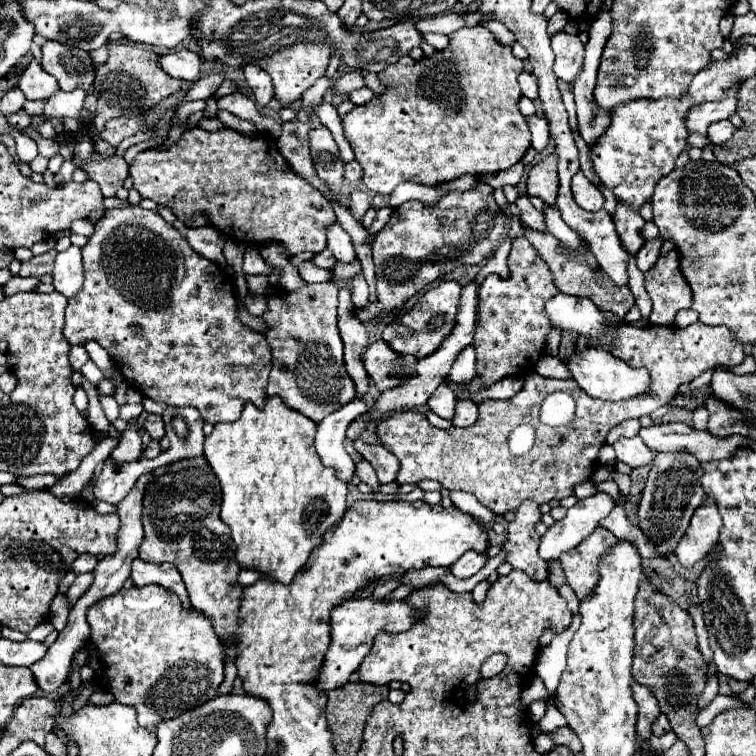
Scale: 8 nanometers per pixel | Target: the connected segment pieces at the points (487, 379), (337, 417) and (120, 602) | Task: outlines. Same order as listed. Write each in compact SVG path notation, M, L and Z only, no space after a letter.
M525 236L515 238L509 258L509 276L501 278L499 274L489 274L485 282L479 288L479 312L481 312L481 324L475 334L475 348L477 348L477 376L483 384L493 384L505 376L527 376L535 370L537 360L543 356L547 334L551 332L551 322L543 310L545 302L553 298L559 288L553 284L553 276L549 272L549 266L541 256L537 256L537 250L529 244Z
M355 398L349 404L345 404L343 408L339 408L337 412L329 414L325 420L321 420L319 428L317 428L315 450L321 458L321 462L325 466L335 468L339 472L341 480L345 480L345 482L349 482L355 472L355 464L343 444L345 442L345 428L357 416L361 416L361 412L365 412L365 410L367 410L365 400Z
M159 586L123 588L113 596L93 604L87 610L87 622L91 626L89 662L99 662L105 688L115 696L115 702L133 706L141 726L155 730L161 720L171 720L187 710L193 710L215 698L219 684L223 682L223 656L217 634L211 622L195 610L181 608L181 600Z

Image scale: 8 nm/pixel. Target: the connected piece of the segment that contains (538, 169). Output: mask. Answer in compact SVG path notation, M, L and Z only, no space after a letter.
M549 154L529 170L527 194L539 196L545 204L553 204L557 198L557 154Z

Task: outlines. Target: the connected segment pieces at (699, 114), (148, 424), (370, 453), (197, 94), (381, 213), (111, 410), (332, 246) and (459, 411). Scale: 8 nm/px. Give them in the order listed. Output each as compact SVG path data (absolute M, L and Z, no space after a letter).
M731 88L729 94L725 94L723 100L719 102L705 102L705 104L693 106L685 116L685 128L689 130L689 134L705 136L709 124L733 116L737 106L737 90L739 88Z
M149 414L147 420L145 420L145 428L147 432L151 434L151 438L163 438L165 436L165 424L163 424L163 418L157 416L157 414Z
M357 440L355 448L357 448L357 452L363 454L365 460L369 460L373 464L381 484L391 484L397 478L399 460L385 446L371 446L371 444Z
M209 74L205 78L199 78L199 82L195 82L189 88L185 100L207 100L209 96L215 94L215 90L221 86L221 82L223 82L223 74Z
M381 208L377 210L377 216L375 217L375 220L373 224L367 228L371 234L376 235L377 232L379 232L383 226L389 221L389 218L393 215L393 209L390 208Z
M97 392L97 398L99 398L99 404L101 404L107 420L115 422L117 416L119 416L119 404L117 404L117 400L113 400L113 396L105 396L101 392Z
M337 222L327 230L327 248L333 252L337 262L353 262L353 260L357 260L357 254L353 250L349 234Z
M459 400L455 406L455 416L453 416L453 426L473 426L477 422L479 408L477 404L469 400Z

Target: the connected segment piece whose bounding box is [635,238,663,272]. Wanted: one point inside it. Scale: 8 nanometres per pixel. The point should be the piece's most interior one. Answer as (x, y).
(649, 252)

